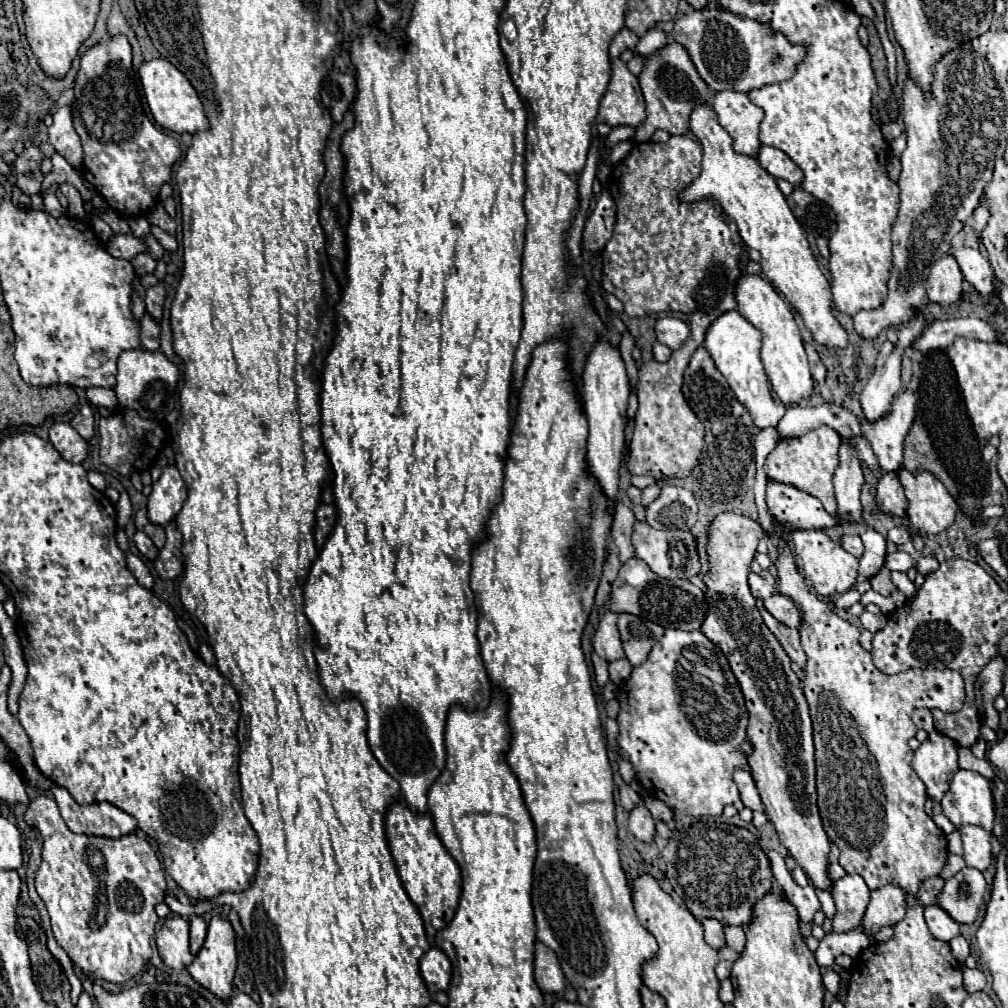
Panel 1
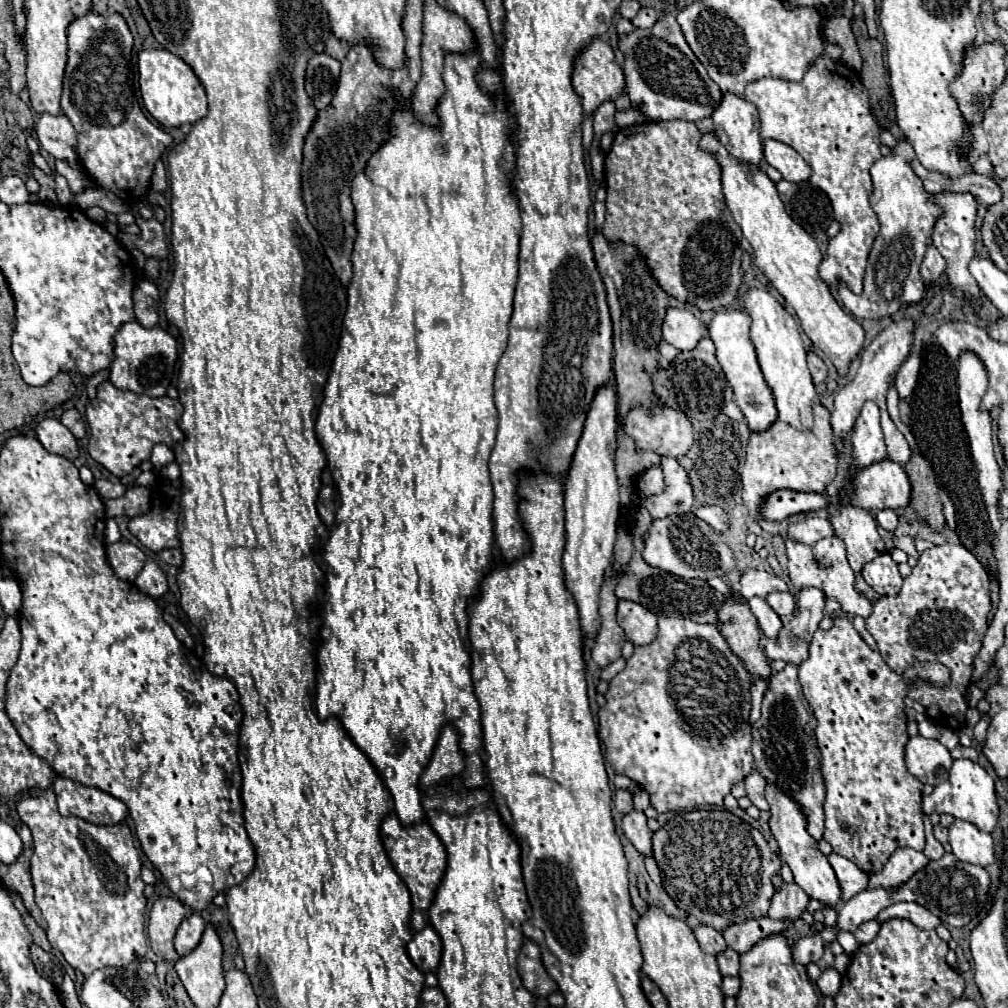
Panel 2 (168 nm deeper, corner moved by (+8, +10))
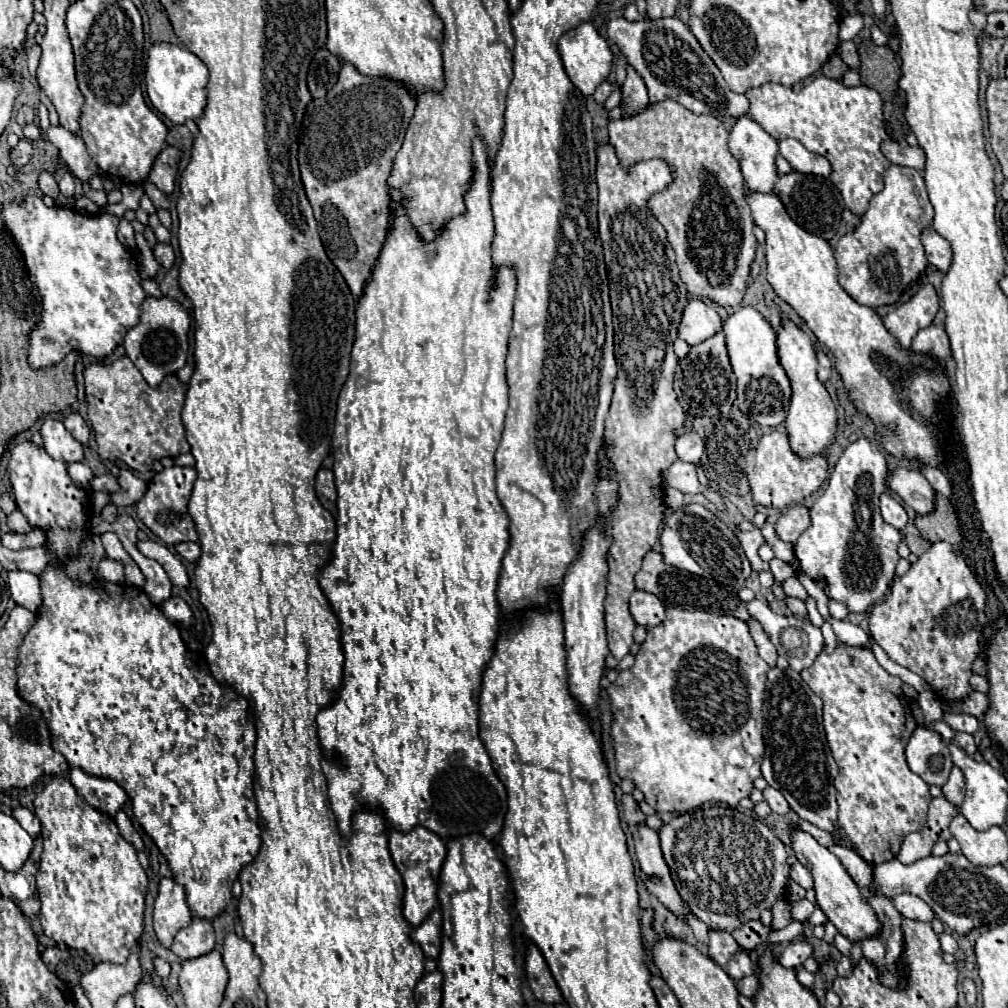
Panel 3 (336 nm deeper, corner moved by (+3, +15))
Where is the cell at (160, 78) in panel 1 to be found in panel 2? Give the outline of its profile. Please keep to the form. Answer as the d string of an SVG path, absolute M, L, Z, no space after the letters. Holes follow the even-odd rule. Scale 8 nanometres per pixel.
M143 49L139 53L139 85L145 109L163 127L195 123L207 115L207 97L197 75L181 57L169 53L167 49Z

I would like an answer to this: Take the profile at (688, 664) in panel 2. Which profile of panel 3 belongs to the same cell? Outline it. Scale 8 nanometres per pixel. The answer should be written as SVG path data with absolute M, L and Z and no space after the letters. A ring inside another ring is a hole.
M668 608L666 620L648 630L634 666L620 672L606 690L614 714L610 738L618 776L630 778L658 814L693 812L704 802L736 808L742 798L750 796L752 780L760 776L764 756L762 700L768 670L770 666L758 656L746 622L734 616Z

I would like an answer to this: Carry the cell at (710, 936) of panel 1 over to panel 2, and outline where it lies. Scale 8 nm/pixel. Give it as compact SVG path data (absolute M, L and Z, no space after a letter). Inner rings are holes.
M699 925L695 929L695 937L701 945L701 949L709 955L717 955L717 953L723 953L727 949L727 943L723 939L721 933L717 933L713 927L707 927L707 925Z

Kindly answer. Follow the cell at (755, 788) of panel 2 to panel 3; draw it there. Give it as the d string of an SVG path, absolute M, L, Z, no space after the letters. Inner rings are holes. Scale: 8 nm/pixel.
M768 786L762 794L764 794L764 800L770 804L772 812L778 812L778 814L788 814L788 812L790 812L788 802L784 800L784 796L782 796L776 788L770 788L770 786Z

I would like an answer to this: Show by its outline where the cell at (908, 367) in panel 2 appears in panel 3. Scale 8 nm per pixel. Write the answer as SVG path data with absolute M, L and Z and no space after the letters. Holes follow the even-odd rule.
M930 324L928 328L920 330L916 334L916 338L912 340L910 352L922 354L922 356L928 356L928 358L936 358L936 360L948 358L950 356L950 342L948 342L944 328Z

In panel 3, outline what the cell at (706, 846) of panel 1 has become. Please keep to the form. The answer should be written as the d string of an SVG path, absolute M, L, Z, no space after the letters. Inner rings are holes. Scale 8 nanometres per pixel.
M710 806L688 814L674 816L668 824L660 828L660 844L664 860L670 868L672 880L678 894L688 904L692 914L696 914L708 928L734 932L740 924L748 920L758 920L760 912L772 908L772 904L786 896L786 880L790 878L790 866L786 864L786 846L772 834L772 830L756 818L740 814L732 808Z

